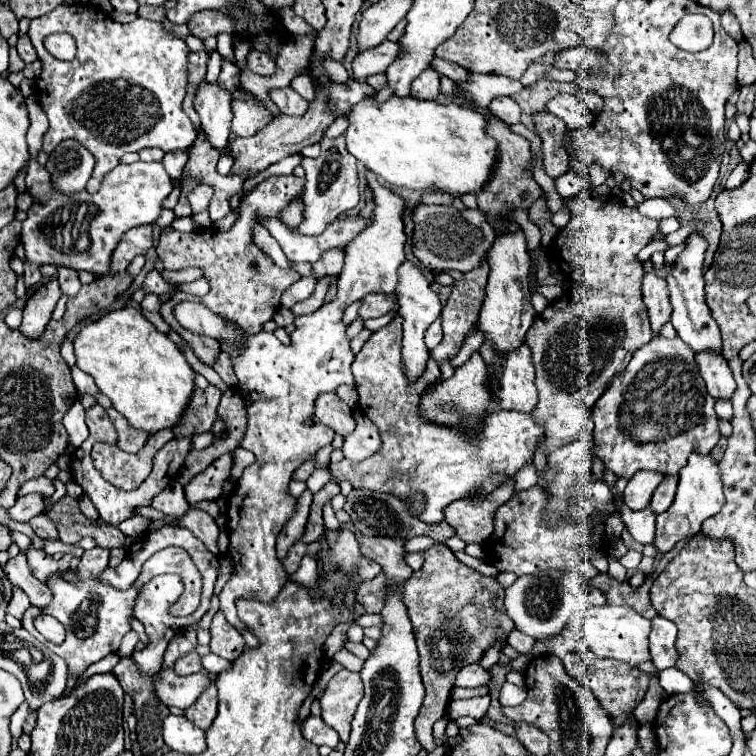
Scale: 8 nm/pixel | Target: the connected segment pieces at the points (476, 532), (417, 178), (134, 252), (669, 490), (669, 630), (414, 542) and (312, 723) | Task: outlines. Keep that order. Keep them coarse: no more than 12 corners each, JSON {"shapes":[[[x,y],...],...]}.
{"shapes":[[[514,478],[486,496],[454,500],[444,520],[466,544],[494,530],[496,508],[514,494]],[[392,96],[344,116],[348,152],[392,186],[476,194],[484,116]],[[150,224],[128,230],[114,250],[110,272],[126,270],[154,246]],[[666,476],[654,490],[654,514],[668,510],[676,494],[678,476]],[[652,618],[650,656],[658,670],[676,664],[676,626]],[[419,536],[408,540],[404,545],[406,553],[427,550],[436,541]],[[320,716],[302,720],[302,734],[316,746],[334,748],[340,738]]]}

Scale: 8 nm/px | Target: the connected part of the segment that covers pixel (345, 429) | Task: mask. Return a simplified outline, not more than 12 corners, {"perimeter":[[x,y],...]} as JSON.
{"perimeter":[[334,392],[316,398],[316,418],[342,436],[356,426]]}

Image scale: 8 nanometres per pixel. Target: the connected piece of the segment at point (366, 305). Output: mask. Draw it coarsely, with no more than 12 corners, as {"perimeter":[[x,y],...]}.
{"perimeter":[[368,294],[360,318],[378,318],[396,308],[394,294]]}

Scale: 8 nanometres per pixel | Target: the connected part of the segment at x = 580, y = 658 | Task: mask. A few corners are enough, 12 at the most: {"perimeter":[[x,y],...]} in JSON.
{"perimeter":[[580,636],[550,638],[548,650],[610,714],[626,722],[644,698],[648,676],[600,658]]}

